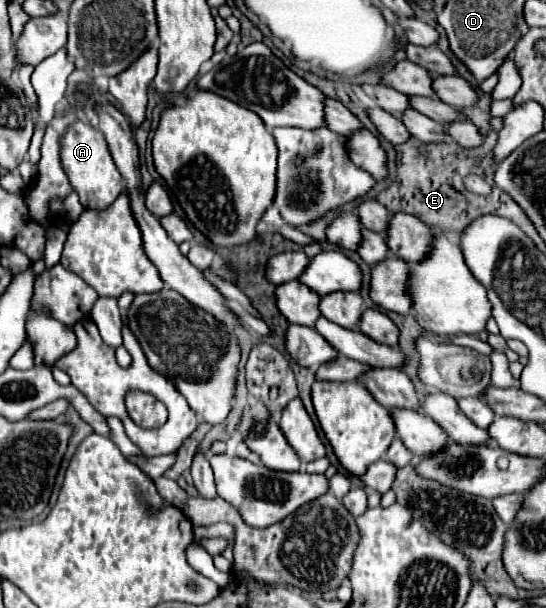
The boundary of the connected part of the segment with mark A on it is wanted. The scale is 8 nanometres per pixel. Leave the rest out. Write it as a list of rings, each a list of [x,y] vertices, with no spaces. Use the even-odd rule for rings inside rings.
[[[77,119],[65,129],[65,133],[61,135],[61,163],[71,181],[73,191],[79,195],[81,205],[85,209],[103,211],[125,191],[123,177],[119,175],[119,171],[111,159],[103,133],[89,123],[83,123]]]

